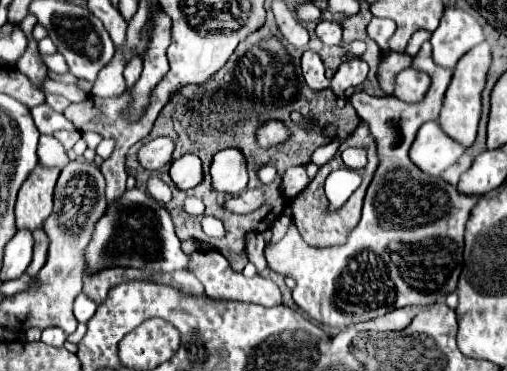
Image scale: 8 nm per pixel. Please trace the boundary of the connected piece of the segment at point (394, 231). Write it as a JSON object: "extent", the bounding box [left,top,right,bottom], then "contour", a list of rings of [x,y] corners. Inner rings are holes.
{"extent":[266,41,478,327],"contour":[[[428,41],[420,47],[420,53],[412,57],[410,67],[426,71],[432,79],[420,103],[400,103],[396,97],[372,97],[364,91],[356,91],[350,99],[358,115],[366,121],[380,159],[366,191],[362,219],[354,229],[354,237],[340,247],[316,249],[308,245],[296,225],[290,223],[284,239],[266,247],[268,268],[296,279],[292,299],[318,323],[346,327],[376,319],[396,307],[444,301],[446,295],[456,289],[462,271],[464,225],[478,197],[460,195],[454,185],[444,183],[440,177],[422,175],[408,159],[408,147],[420,125],[438,119],[452,71],[444,71],[432,63],[432,47]]]}

